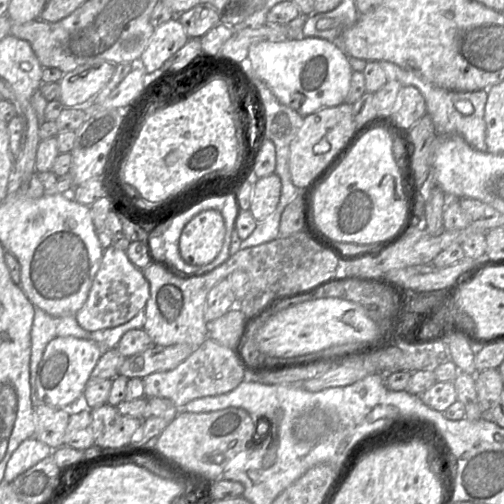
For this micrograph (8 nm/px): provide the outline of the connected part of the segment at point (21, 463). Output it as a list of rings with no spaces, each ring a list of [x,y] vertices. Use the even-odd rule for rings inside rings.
[[[35,436],[20,443],[7,462],[3,483],[11,483],[17,476],[53,453],[53,449]]]

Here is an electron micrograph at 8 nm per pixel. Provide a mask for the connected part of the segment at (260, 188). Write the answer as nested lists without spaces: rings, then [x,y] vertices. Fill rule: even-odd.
[[[273,173],[257,179],[249,209],[256,221],[264,220],[276,209],[280,195],[281,180],[277,174]]]

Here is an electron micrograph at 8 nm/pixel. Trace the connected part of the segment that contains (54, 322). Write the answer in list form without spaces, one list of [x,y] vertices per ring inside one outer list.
[[[36,308],[31,330],[30,386],[33,406],[39,405],[36,377],[38,366],[47,344],[57,337],[72,336],[92,339],[93,334],[83,329],[75,316],[55,317]]]

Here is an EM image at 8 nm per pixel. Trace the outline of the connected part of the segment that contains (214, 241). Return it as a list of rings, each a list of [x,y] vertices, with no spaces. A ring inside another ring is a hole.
[[[219,211],[200,212],[181,233],[179,251],[182,259],[194,267],[210,264],[223,247],[225,233],[225,221]]]

